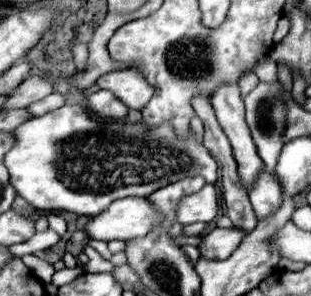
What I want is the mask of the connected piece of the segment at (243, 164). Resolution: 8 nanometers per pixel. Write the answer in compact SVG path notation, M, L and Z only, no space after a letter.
M223 84L213 96L211 96L211 106L217 114L217 120L227 134L231 146L233 146L233 156L237 160L237 172L241 176L241 182L245 190L253 188L253 182L257 176L265 170L265 164L261 162L257 154L257 146L249 134L247 122L245 122L245 106L239 94L237 84Z

